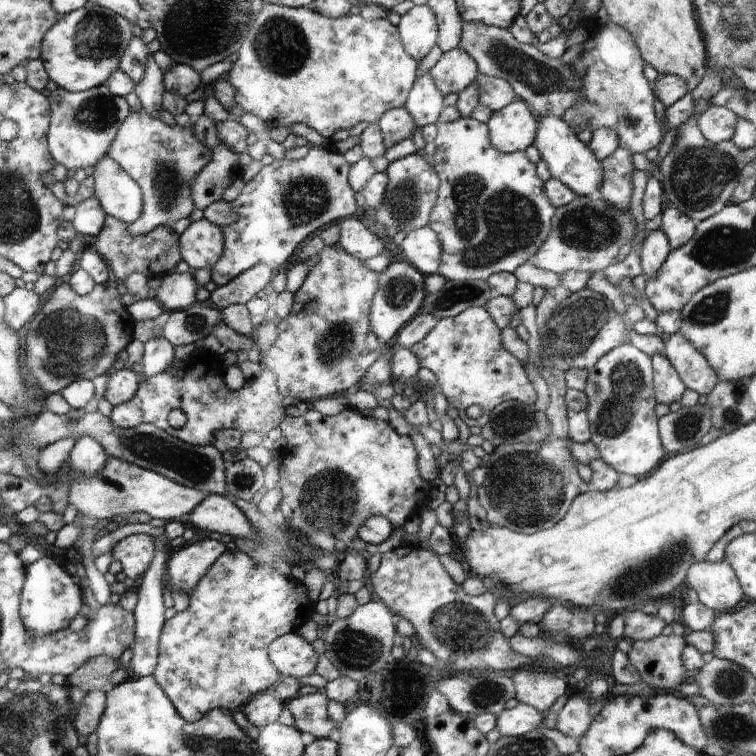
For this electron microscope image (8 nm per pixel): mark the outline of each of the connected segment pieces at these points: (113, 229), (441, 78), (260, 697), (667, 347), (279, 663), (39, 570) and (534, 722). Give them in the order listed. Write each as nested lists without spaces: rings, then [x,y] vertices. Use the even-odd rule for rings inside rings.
[[[107,215],[102,232],[96,235],[93,249],[104,259],[104,262],[110,264],[110,270],[114,272],[120,282],[126,280],[132,272],[144,274],[146,278],[154,278],[158,274],[172,274],[172,270],[176,268],[178,260],[180,260],[178,233],[170,230],[170,234],[168,234],[168,226],[161,225],[156,227],[154,231],[147,232],[147,234],[132,236],[132,232],[128,232],[128,224],[120,222],[118,218],[111,215]],[[168,252],[170,252],[170,266],[166,264]]]
[[[461,48],[443,52],[438,62],[429,70],[436,88],[443,96],[460,94],[479,76],[478,64]]]
[[[273,690],[272,692],[259,692],[250,703],[244,705],[241,712],[245,714],[251,724],[261,729],[270,723],[278,722],[285,706]]]
[[[679,332],[670,335],[663,344],[664,354],[675,365],[676,372],[687,388],[698,392],[699,395],[708,396],[719,378],[702,353]]]
[[[298,631],[286,632],[270,642],[268,657],[278,672],[291,681],[310,676],[318,664],[315,648]]]
[[[54,556],[42,557],[42,560],[27,567],[27,570],[28,578],[21,599],[21,614],[30,634],[40,638],[40,634],[58,634],[69,629],[83,604],[77,576],[68,573],[63,562]]]
[[[518,703],[512,709],[503,709],[497,714],[496,728],[501,736],[519,737],[543,725],[546,714],[538,712],[534,706]]]

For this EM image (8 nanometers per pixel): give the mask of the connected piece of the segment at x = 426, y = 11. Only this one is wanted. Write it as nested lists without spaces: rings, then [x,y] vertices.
[[[428,4],[412,6],[406,14],[400,17],[397,27],[407,52],[422,60],[436,46],[436,17]]]

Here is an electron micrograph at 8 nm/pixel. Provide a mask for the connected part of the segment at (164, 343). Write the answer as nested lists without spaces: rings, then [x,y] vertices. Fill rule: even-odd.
[[[157,337],[144,343],[144,357],[142,361],[143,372],[140,377],[148,380],[166,371],[174,362],[174,345],[165,337]]]

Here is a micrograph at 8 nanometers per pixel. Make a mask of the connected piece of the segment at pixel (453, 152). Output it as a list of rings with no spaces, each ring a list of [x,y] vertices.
[[[458,117],[452,122],[435,122],[438,126],[437,137],[435,138],[436,153],[433,156],[436,164],[436,172],[440,172],[439,176],[439,191],[440,191],[440,204],[436,204],[436,212],[432,213],[432,224],[427,224],[440,239],[440,244],[443,249],[443,256],[440,256],[439,274],[444,276],[445,281],[475,281],[487,280],[492,275],[500,272],[513,273],[518,266],[522,266],[526,260],[530,260],[536,252],[543,248],[544,242],[551,235],[552,219],[555,216],[555,205],[548,200],[547,194],[544,194],[544,182],[538,178],[536,174],[536,164],[530,162],[526,158],[524,151],[506,153],[500,152],[495,146],[491,144],[491,137],[487,123],[478,122],[478,120],[470,117]]]

